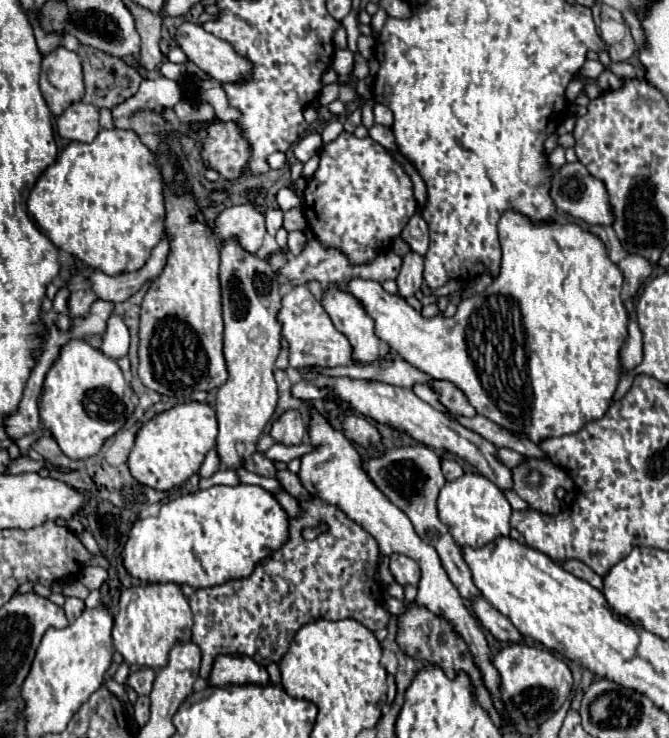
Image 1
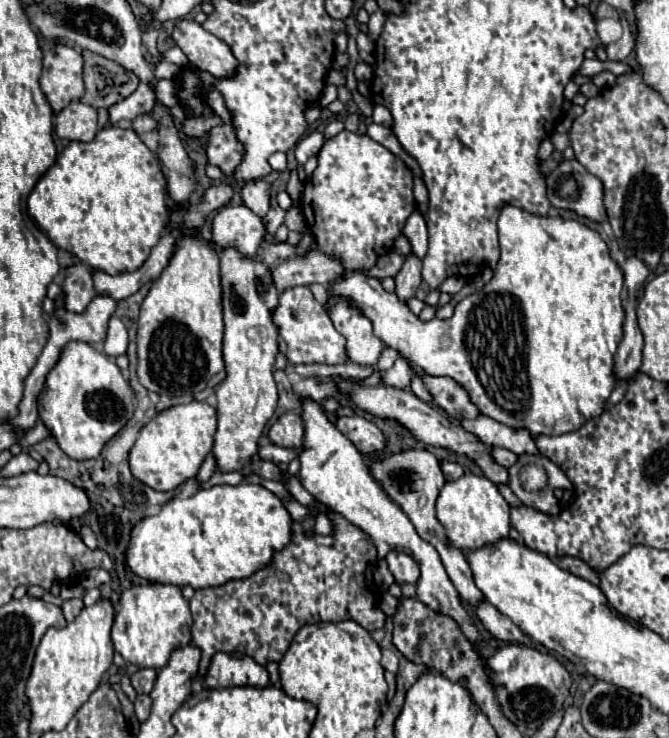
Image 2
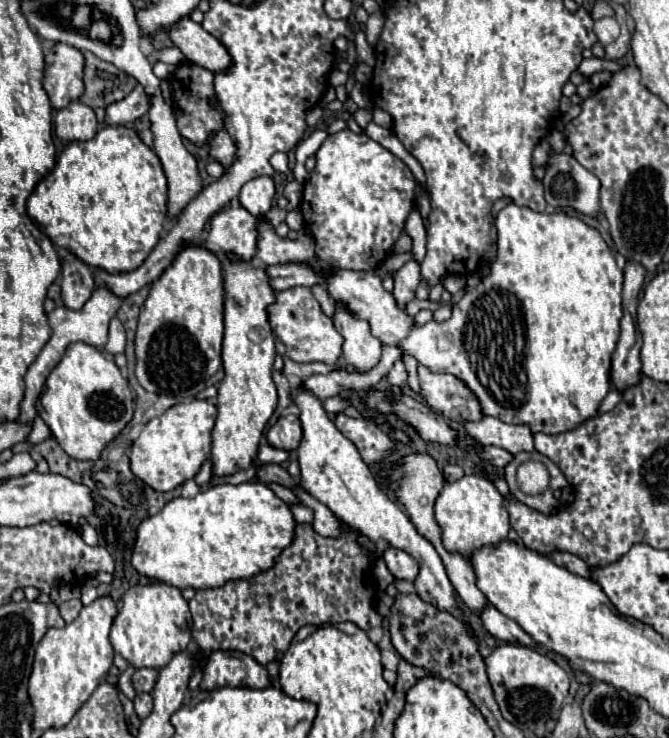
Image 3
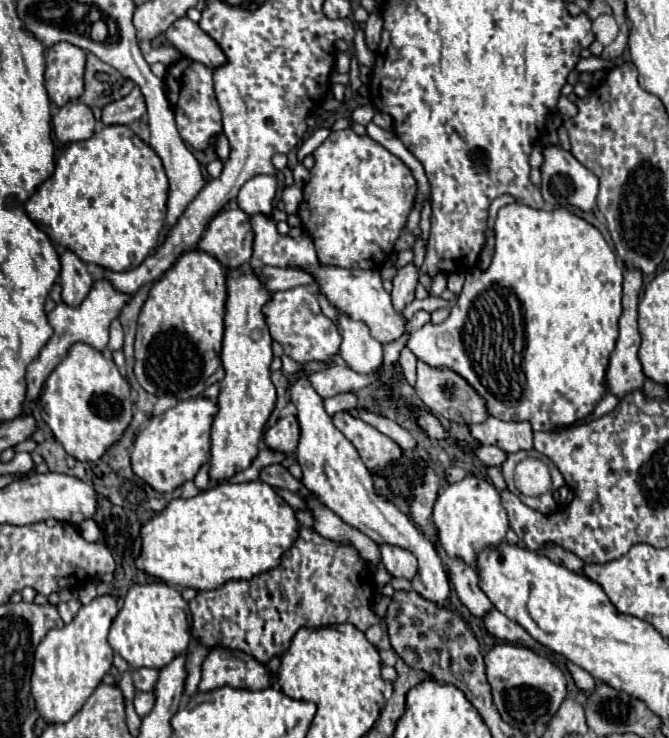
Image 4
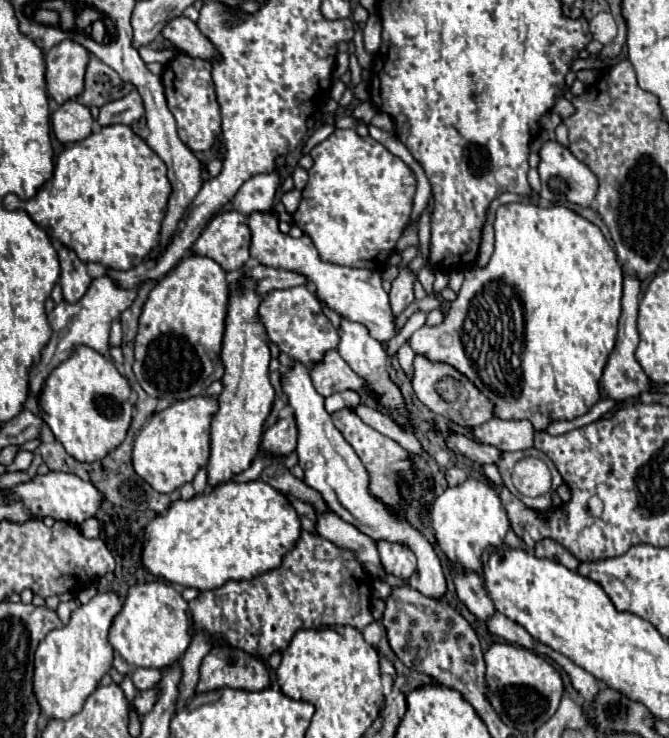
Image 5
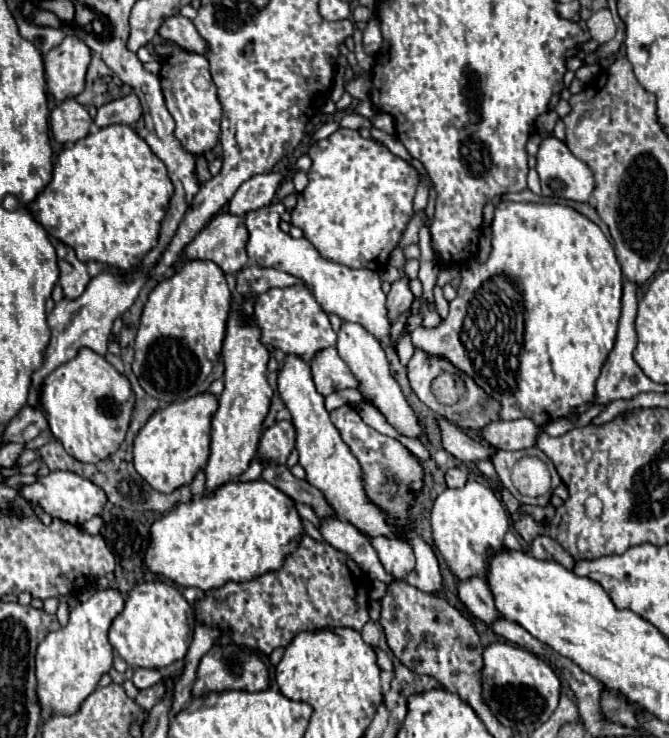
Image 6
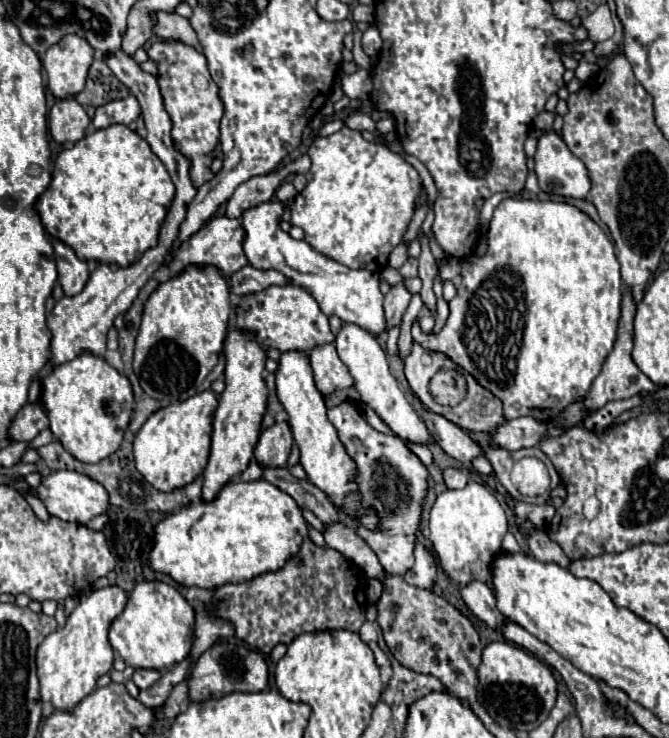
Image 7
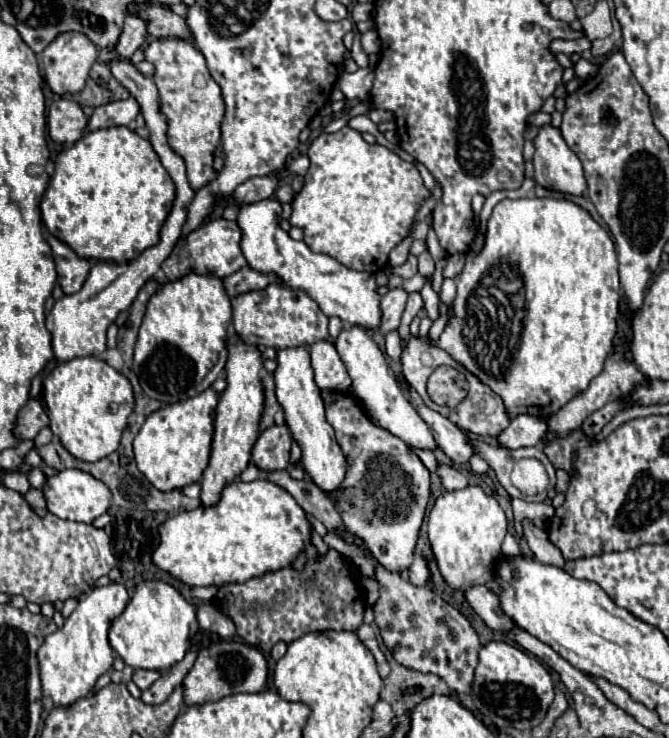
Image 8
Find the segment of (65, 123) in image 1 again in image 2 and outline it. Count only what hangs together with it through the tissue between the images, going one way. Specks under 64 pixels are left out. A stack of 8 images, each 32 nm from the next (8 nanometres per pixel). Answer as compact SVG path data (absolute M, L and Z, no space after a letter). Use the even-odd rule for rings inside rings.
M72 102L56 114L56 134L64 140L90 142L98 132L96 110L82 102Z

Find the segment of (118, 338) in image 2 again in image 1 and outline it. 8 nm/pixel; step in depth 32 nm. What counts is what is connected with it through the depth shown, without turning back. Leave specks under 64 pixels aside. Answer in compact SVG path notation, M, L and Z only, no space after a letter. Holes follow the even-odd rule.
M112 314L108 318L108 328L100 340L100 350L106 356L118 360L128 354L128 344L130 344L130 334L128 334L126 324L120 320L120 316Z

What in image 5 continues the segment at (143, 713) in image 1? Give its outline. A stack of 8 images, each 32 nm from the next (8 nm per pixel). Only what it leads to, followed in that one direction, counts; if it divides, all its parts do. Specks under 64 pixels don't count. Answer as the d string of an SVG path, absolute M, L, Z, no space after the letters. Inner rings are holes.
M156 688L142 690L142 692L138 692L138 694L136 694L136 698L134 698L134 706L136 706L138 714L142 714L142 716L144 716L144 714L148 714L148 712L152 710L154 702L156 702Z

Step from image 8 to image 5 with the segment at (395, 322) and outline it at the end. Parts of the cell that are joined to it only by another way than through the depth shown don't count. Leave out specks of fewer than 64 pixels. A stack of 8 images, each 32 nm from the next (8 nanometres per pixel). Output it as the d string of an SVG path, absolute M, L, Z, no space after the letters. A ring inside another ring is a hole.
M400 268L400 274L392 282L392 290L390 290L390 308L394 316L398 316L408 304L414 302L414 292L412 292L414 280L416 276L408 268Z

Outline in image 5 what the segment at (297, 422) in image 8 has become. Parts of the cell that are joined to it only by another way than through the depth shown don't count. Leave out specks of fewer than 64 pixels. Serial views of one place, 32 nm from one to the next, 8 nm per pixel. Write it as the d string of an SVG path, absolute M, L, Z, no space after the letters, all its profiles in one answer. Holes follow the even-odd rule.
M292 362L292 368L282 374L282 392L288 398L288 406L294 410L294 420L298 428L296 452L300 458L298 464L304 468L306 474L304 482L322 494L334 514L354 524L360 532L374 541L401 541L401 544L408 546L418 558L418 586L412 588L430 598L442 598L442 594L446 592L446 578L442 574L440 558L436 556L432 544L416 528L412 528L404 516L386 508L368 492L368 474L352 446L344 440L344 436L332 424L330 414L324 410L324 398L314 390L314 384L310 380L310 368L302 362Z

